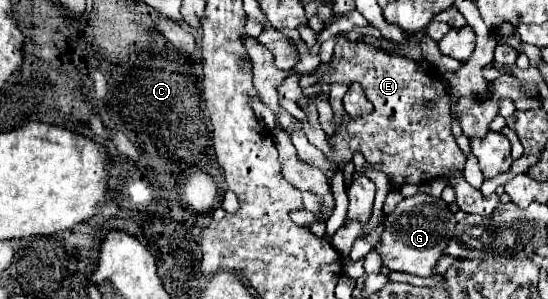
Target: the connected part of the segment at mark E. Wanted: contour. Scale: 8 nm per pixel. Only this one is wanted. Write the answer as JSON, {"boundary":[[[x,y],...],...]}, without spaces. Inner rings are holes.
{"boundary":[[[340,39],[336,43],[334,49],[334,59],[332,59],[332,67],[334,71],[322,77],[322,83],[360,83],[366,91],[368,101],[374,105],[374,113],[364,115],[364,117],[352,117],[348,121],[340,121],[334,117],[336,123],[336,137],[330,139],[330,143],[334,145],[336,153],[334,157],[330,157],[330,161],[334,165],[338,165],[340,161],[350,161],[354,151],[360,151],[368,163],[382,163],[382,171],[388,175],[390,183],[400,189],[406,183],[424,183],[428,179],[436,179],[442,173],[448,171],[456,171],[462,169],[466,163],[464,153],[460,151],[460,147],[456,145],[456,139],[450,131],[452,123],[450,123],[450,96],[442,79],[436,71],[418,71],[416,63],[408,57],[400,57],[400,55],[384,55],[384,51],[366,45],[366,43],[352,43],[346,39]],[[426,99],[434,99],[434,103],[438,103],[438,107],[434,107],[434,111],[430,111],[430,115],[422,115],[422,103],[426,103]]]}

